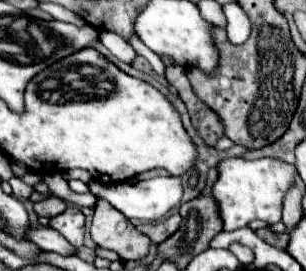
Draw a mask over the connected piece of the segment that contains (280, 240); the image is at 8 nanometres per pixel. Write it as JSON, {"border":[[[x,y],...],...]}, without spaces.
{"border":[[[258,229],[256,235],[260,235],[260,239],[264,239],[268,245],[274,245],[282,251],[288,247],[288,241],[290,241],[288,233],[272,233],[270,229]]]}

